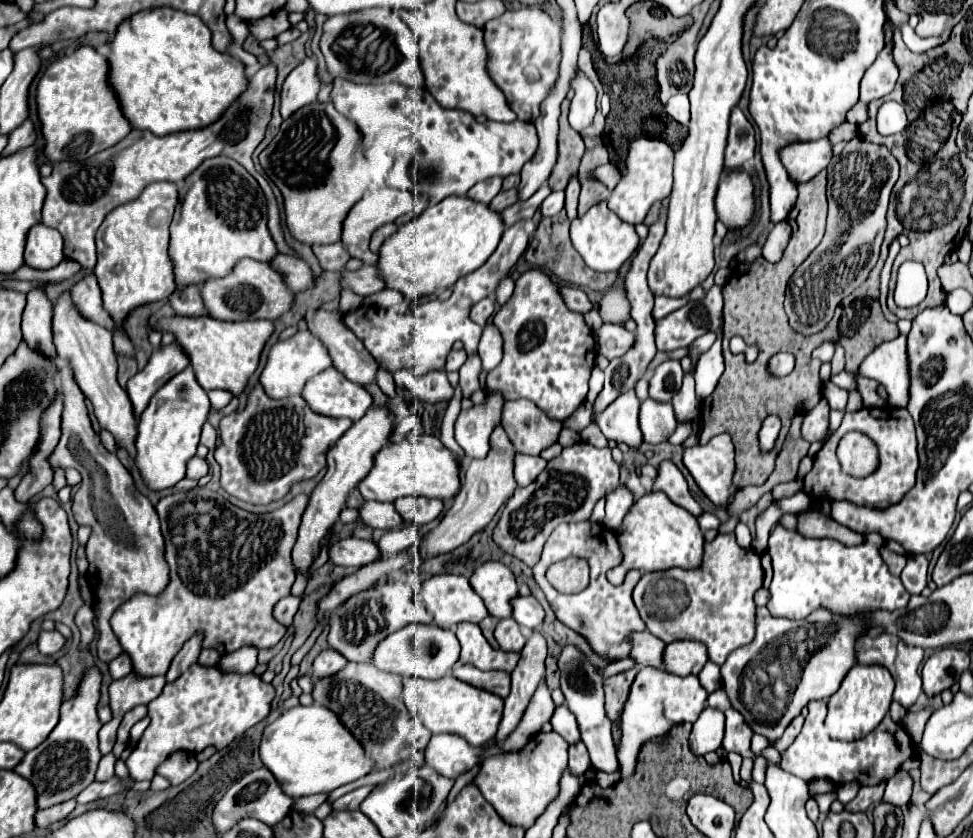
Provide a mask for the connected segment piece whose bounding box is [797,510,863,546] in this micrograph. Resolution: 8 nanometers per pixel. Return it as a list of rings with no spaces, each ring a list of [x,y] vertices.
[[[807,510],[805,514],[799,514],[799,526],[797,530],[803,536],[813,536],[813,538],[835,538],[845,546],[857,546],[861,544],[861,536],[845,526],[841,526],[839,522],[835,522],[833,518],[815,512],[815,510]]]

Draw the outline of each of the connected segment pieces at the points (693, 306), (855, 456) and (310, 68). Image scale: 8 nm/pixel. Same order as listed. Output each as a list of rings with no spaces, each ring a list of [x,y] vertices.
[[[713,286],[705,294],[705,298],[689,302],[657,322],[655,328],[657,350],[669,352],[675,348],[687,348],[695,338],[703,336],[705,332],[715,332],[721,338],[721,326],[723,326],[723,296],[721,288]]]
[[[849,432],[837,446],[837,460],[844,472],[854,473],[857,478],[865,477],[877,464],[875,444],[871,444],[867,436],[859,436],[859,432]]]
[[[305,58],[283,82],[281,90],[281,116],[287,120],[295,110],[317,100],[321,82],[317,78],[315,58]]]

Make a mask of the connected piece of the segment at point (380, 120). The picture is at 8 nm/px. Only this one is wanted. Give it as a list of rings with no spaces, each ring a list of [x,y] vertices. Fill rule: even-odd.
[[[333,80],[331,102],[345,118],[359,126],[363,154],[367,158],[383,150],[393,156],[385,184],[389,188],[409,190],[415,196],[425,196],[429,206],[451,194],[467,194],[467,190],[483,178],[519,174],[537,150],[537,132],[531,122],[517,119],[511,123],[477,124],[471,113],[429,104],[429,92],[417,92],[395,82],[351,84],[349,80]]]

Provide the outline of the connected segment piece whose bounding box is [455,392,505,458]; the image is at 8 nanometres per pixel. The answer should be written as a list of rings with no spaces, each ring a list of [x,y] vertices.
[[[491,396],[483,406],[473,406],[471,410],[461,410],[457,422],[455,422],[455,440],[465,450],[469,458],[485,458],[489,452],[489,436],[495,428],[495,424],[501,422],[501,408],[503,398]]]

